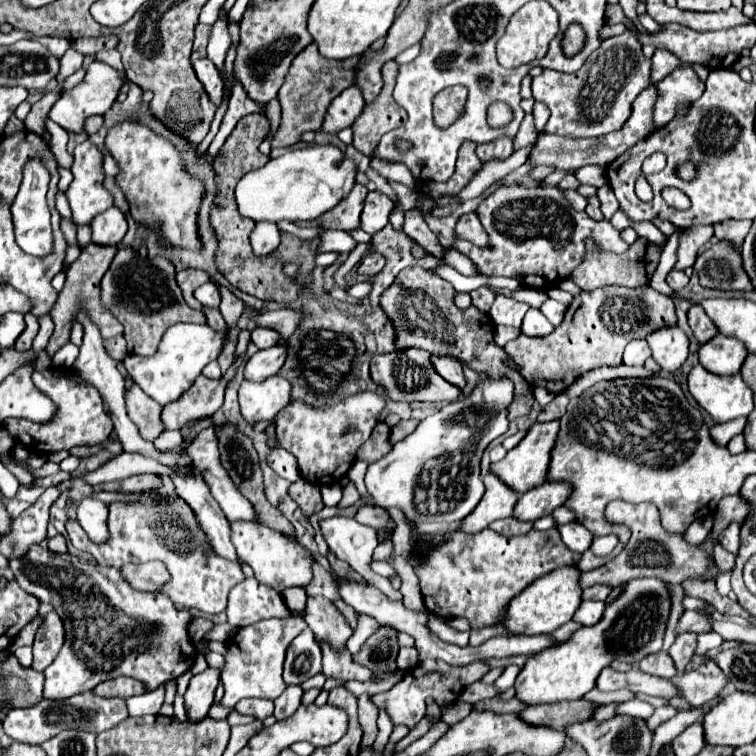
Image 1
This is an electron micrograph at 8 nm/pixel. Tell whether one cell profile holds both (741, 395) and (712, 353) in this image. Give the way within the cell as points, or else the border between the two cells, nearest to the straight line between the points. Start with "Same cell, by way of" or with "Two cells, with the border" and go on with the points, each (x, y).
Two cells, with the border (700, 364), (703, 365), (703, 367), (707, 371), (710, 371), (711, 373), (716, 373), (717, 375), (733, 376), (740, 372)

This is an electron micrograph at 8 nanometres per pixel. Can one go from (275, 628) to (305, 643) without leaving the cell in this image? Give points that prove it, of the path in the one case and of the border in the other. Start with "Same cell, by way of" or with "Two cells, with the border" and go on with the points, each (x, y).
Two cells, with the border (288, 686), (285, 683), (284, 677), (282, 676), (286, 652), (289, 648), (289, 645), (301, 634), (301, 631), (304, 631), (308, 626)

